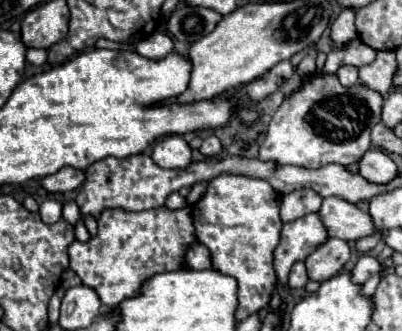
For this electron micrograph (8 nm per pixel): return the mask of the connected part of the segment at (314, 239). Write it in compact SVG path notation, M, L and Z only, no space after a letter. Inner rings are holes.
M307 214L295 222L283 224L281 242L275 250L275 274L279 284L287 284L289 270L295 262L305 260L319 244L327 240L327 232L321 224L319 214Z

